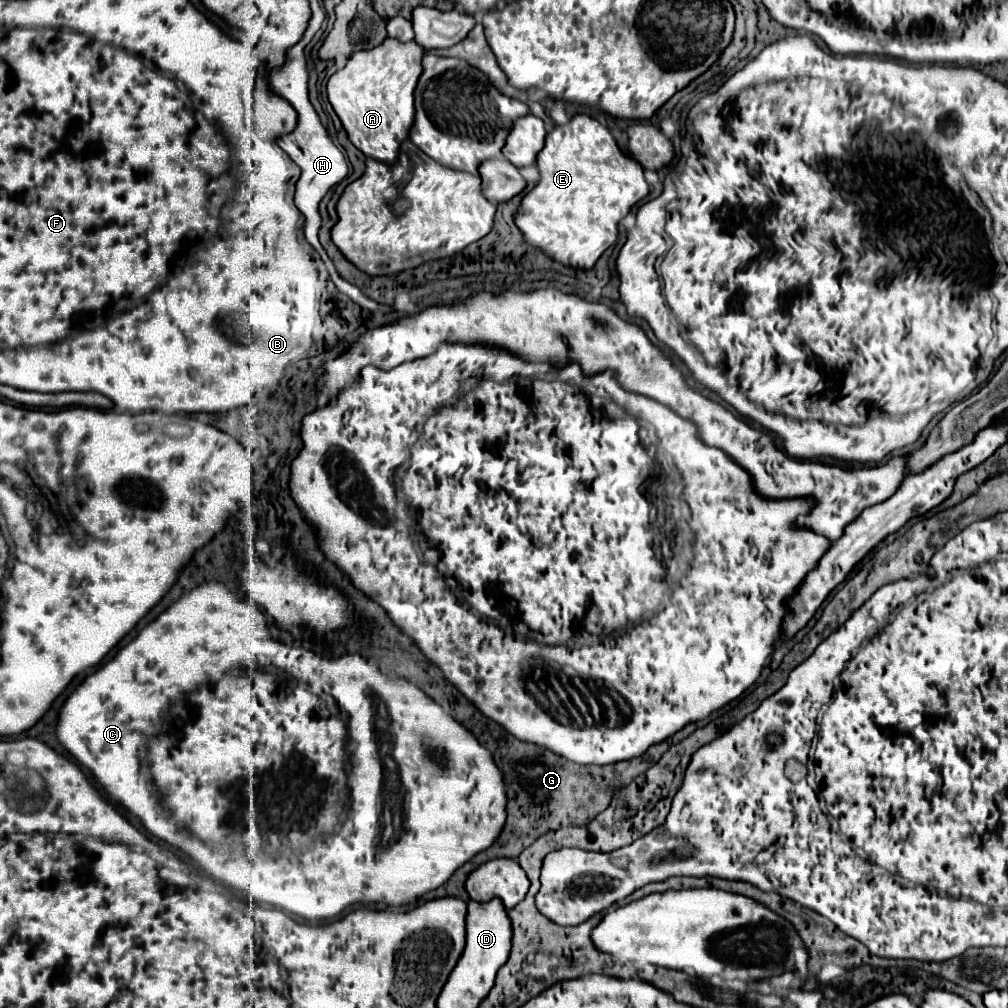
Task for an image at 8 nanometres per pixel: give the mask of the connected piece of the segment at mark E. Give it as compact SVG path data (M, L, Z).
M586 114L574 116L572 122L556 126L546 136L546 144L536 156L536 166L540 170L540 180L520 200L518 212L514 214L514 224L522 232L522 238L548 258L570 268L592 268L600 254L616 242L618 220L624 218L630 208L648 194L642 166L622 154L608 128L604 128Z

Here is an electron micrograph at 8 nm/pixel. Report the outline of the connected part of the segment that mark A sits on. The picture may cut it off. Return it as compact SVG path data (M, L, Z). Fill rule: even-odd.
M386 38L384 44L364 50L364 52L354 52L348 60L348 64L338 70L330 80L328 80L328 100L338 114L350 142L364 152L368 158L374 158L378 162L394 164L398 158L398 148L400 144L408 138L408 132L414 124L414 88L418 82L418 76L422 74L420 60L424 56L424 48L418 46L416 42L398 42L394 38Z

